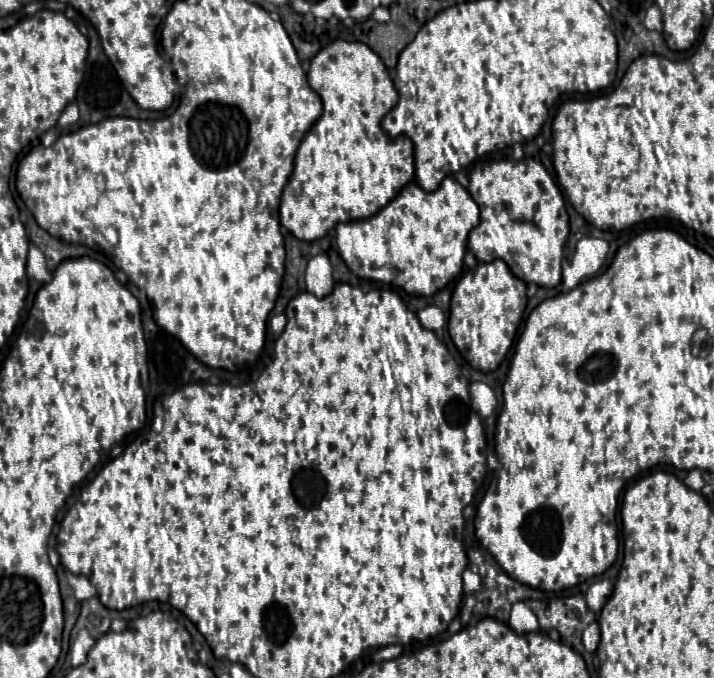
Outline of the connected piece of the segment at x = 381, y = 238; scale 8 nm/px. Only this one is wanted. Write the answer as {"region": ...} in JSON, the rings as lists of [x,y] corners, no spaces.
{"region":[[[447,176],[437,192],[423,192],[417,184],[407,184],[397,198],[393,198],[381,212],[367,220],[339,224],[335,228],[337,246],[347,268],[367,280],[377,280],[385,284],[393,284],[403,288],[409,294],[417,296],[433,296],[437,290],[443,290],[449,282],[453,282],[463,270],[463,258],[467,250],[469,232],[479,224],[479,208],[469,196],[469,192],[453,182],[453,176]]]}

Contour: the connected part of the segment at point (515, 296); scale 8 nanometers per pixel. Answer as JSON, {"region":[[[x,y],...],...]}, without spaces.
{"region":[[[503,260],[479,264],[457,282],[451,296],[449,334],[461,356],[481,372],[493,372],[507,356],[519,332],[527,304],[527,284],[515,278]]]}

